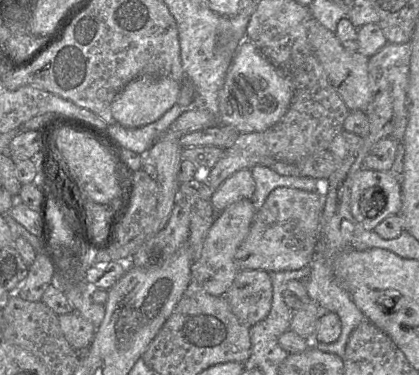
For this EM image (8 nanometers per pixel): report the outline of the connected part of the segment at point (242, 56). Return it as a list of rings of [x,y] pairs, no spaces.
[[[246,38],[238,46],[219,91],[219,121],[240,133],[265,131],[287,112],[294,91],[291,78]]]

